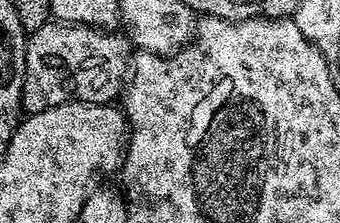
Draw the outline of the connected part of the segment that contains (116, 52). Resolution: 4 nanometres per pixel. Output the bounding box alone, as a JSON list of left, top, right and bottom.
[22,21,131,115]

